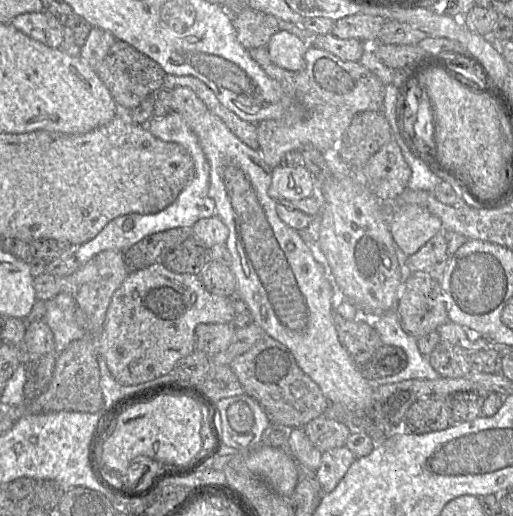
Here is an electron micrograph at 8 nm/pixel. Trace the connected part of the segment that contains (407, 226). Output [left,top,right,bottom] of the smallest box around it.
[389,204,442,256]

